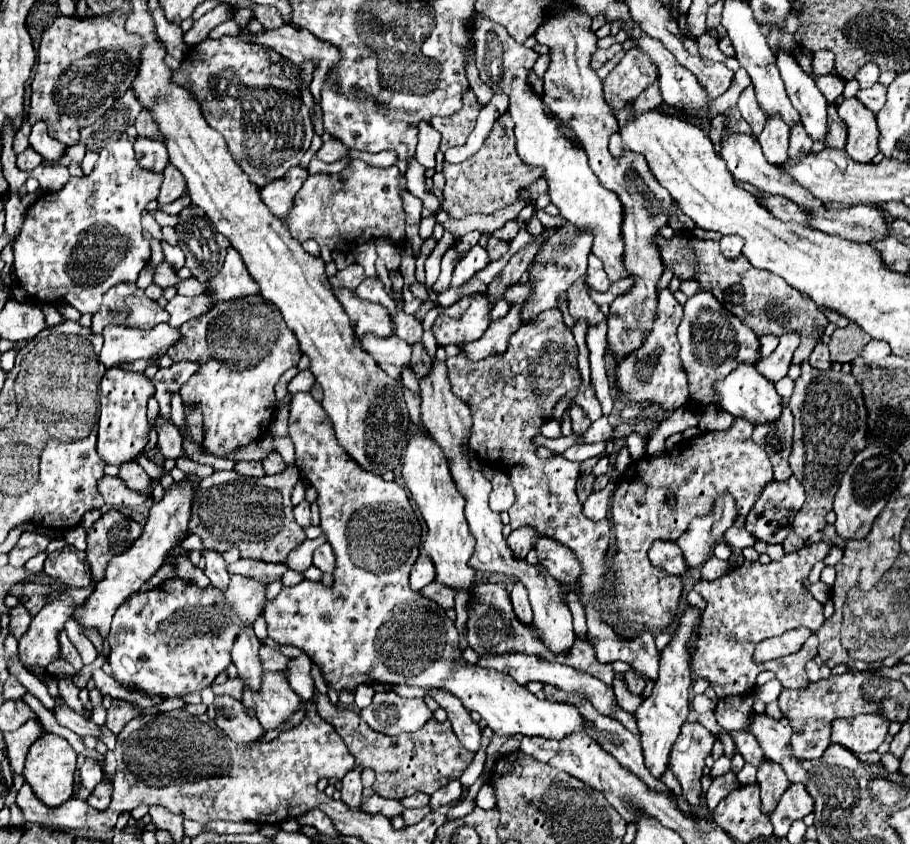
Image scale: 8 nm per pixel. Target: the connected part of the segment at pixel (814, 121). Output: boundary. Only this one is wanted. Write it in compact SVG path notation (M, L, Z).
M778 52L778 68L786 84L788 98L798 110L806 134L816 142L826 142L826 98L818 90L816 82L800 68L800 64L786 52Z

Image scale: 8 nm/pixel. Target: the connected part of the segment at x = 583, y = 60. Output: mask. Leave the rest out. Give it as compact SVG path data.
M562 10L562 18L550 18L542 30L538 30L538 44L546 44L550 48L550 66L544 74L544 104L552 110L552 114L568 126L576 138L582 142L582 148L588 154L590 168L598 174L598 180L604 188L614 192L624 206L624 224L622 234L626 242L626 270L636 280L632 290L624 296L618 296L608 314L608 346L610 358L618 360L622 354L636 350L650 332L654 324L656 310L656 284L662 276L662 262L658 262L658 246L652 244L654 234L660 234L660 228L666 226L668 212L672 206L670 194L658 186L658 180L650 174L646 160L640 154L626 150L620 158L614 158L608 150L608 140L614 132L618 132L618 120L612 110L606 106L602 98L602 80L590 68L590 58L596 52L596 34L590 30L592 18L586 14L578 14L576 10Z

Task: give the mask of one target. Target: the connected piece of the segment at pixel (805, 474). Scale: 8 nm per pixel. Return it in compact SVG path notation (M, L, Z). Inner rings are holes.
M804 364L802 374L794 380L794 392L788 406L794 416L794 438L788 464L806 490L806 502L796 514L792 528L798 536L808 540L826 526L824 518L832 510L842 470L846 470L852 458L866 446L866 408L862 390L852 374L840 372L828 378L826 374L814 374L810 364Z

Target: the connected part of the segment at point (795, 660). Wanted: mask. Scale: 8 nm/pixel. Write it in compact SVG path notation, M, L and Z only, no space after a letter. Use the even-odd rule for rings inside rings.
M822 540L812 542L798 552L784 554L784 558L778 562L770 562L766 566L760 562L744 562L718 580L698 580L694 584L694 590L706 600L706 610L702 614L698 650L692 656L692 670L696 676L706 678L712 684L718 698L748 696L754 690L756 676L762 670L772 670L784 688L794 690L808 686L810 680L806 676L804 664L816 656L816 638L806 640L800 652L774 662L756 664L752 654L754 646L770 636L780 636L796 626L806 626L810 630L818 630L822 626L822 604L814 600L814 596L802 586L802 580L810 574L814 562L824 560L828 550L830 544Z

